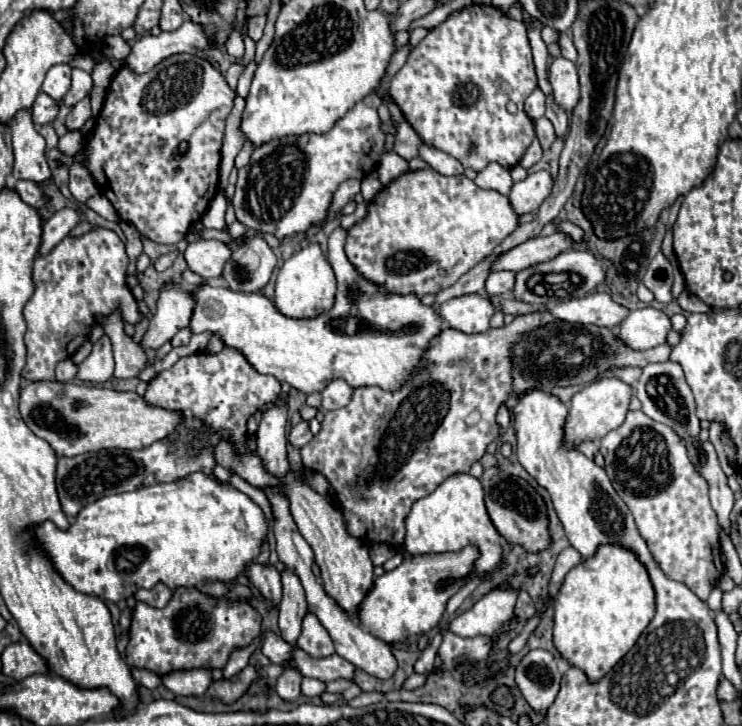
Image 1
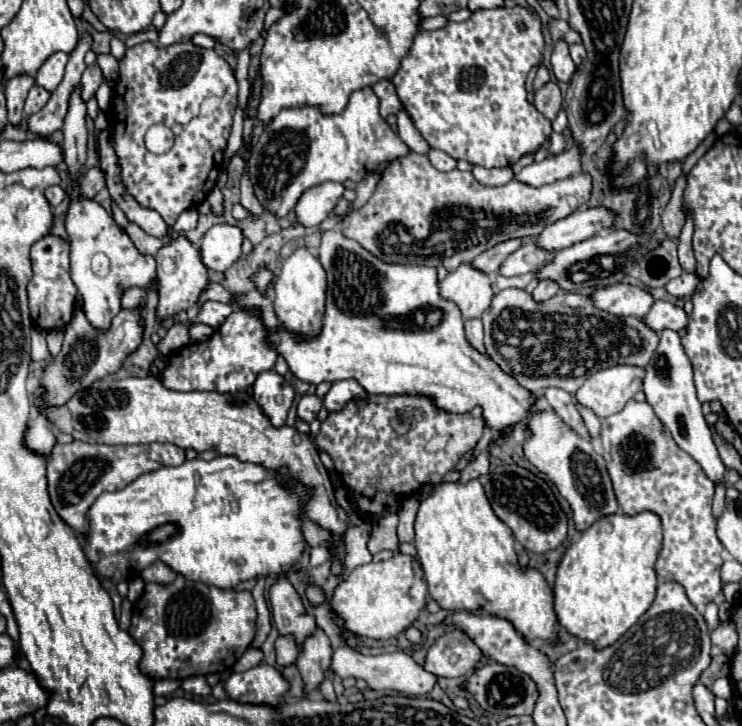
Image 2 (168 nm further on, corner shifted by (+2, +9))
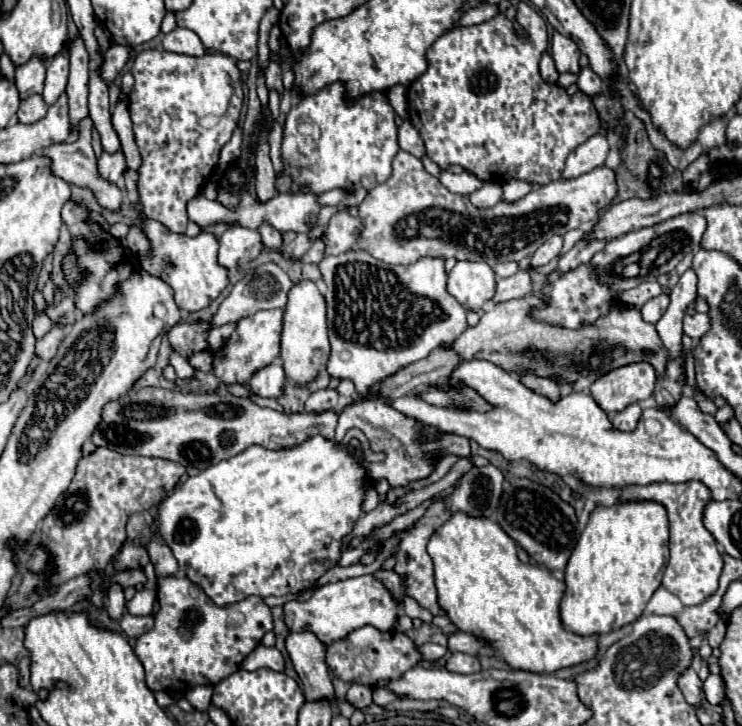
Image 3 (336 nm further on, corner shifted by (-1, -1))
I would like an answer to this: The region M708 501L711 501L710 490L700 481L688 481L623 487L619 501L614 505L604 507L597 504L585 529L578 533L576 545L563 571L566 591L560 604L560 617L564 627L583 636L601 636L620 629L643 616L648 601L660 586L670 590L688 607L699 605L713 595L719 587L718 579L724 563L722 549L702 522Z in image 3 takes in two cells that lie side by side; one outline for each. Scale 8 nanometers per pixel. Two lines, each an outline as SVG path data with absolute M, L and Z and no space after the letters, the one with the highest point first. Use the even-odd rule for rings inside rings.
M700 481L687 483L657 482L649 485L623 487L619 500L655 501L667 510L669 519L669 558L662 584L671 594L676 595L685 606L699 605L718 589L722 567L722 549L718 547L712 533L704 527L702 513L711 501L710 490Z
M622 501L604 507L597 504L568 560L563 579L566 591L560 604L560 617L567 630L577 635L601 636L620 629L643 616L654 591L662 584L669 558L669 519L666 507L655 501Z

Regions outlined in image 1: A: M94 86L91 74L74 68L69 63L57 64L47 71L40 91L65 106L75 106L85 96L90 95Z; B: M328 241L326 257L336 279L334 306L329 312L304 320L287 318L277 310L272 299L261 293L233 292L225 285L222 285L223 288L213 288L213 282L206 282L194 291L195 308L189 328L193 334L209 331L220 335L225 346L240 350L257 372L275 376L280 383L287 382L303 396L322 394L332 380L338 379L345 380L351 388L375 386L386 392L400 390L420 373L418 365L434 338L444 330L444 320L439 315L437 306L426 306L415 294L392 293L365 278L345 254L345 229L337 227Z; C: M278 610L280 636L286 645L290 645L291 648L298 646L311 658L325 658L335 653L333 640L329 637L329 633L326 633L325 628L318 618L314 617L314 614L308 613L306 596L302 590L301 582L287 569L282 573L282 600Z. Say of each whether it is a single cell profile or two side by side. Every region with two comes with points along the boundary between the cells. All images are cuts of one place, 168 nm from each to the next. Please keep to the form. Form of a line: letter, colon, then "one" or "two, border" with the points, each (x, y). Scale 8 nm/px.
A: two, border (72, 67), (71, 83), (69, 89), (62, 96), (62, 100)
B: one
C: two, border (307, 612), (301, 623), (301, 631), (296, 639), (296, 645)

